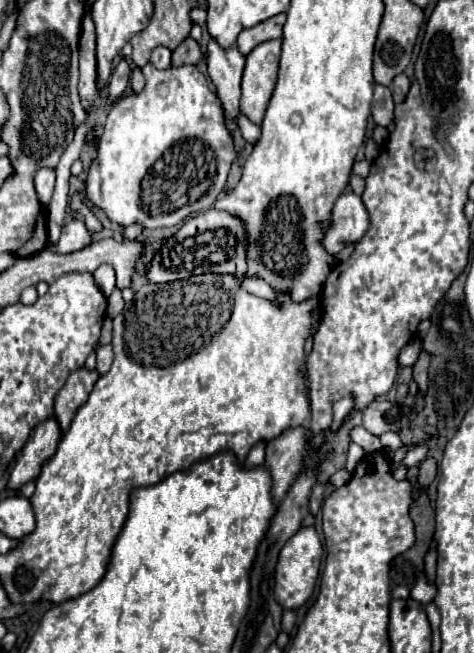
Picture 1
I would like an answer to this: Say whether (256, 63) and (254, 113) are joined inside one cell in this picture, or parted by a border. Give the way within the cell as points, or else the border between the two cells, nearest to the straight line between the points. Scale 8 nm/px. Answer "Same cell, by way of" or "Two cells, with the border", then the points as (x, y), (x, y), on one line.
Same cell, by way of (249, 89)

